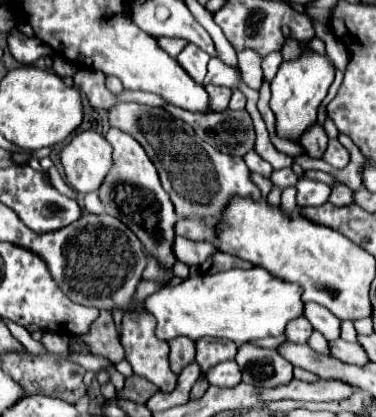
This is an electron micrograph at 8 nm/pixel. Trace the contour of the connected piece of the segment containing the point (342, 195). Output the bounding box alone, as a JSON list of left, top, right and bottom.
[329,181,353,207]

